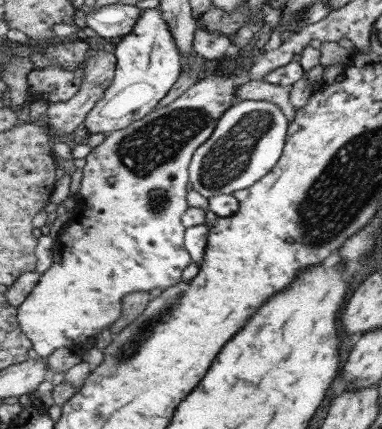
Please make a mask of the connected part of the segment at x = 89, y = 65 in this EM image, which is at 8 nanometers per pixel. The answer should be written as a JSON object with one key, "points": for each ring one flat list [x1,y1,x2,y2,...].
{"points":[[91,51,83,65,80,85,77,92,66,101,50,102,47,104,47,130,49,135,66,135,76,130,84,121,85,115,94,107,97,99,103,96,103,91,110,85,115,70,115,55,110,51]]}

